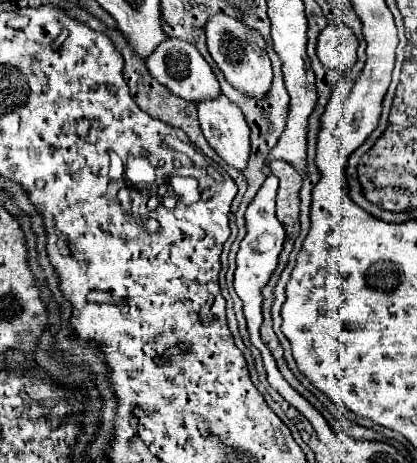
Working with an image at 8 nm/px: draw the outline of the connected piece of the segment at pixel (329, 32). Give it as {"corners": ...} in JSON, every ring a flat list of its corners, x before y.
{"corners":[[330,23,318,37,316,55,320,63,328,69,350,73,350,67,356,63,358,39,342,23]]}

